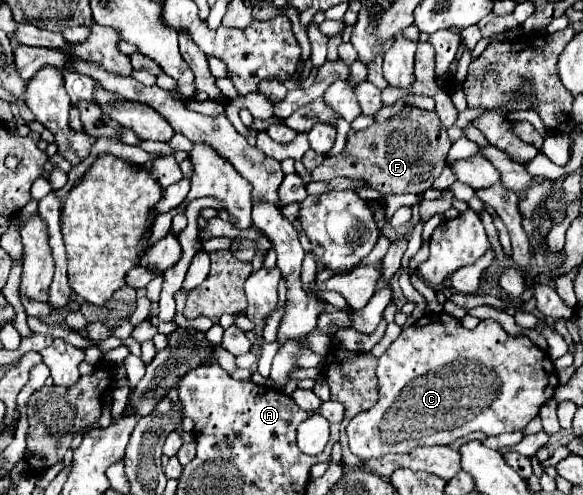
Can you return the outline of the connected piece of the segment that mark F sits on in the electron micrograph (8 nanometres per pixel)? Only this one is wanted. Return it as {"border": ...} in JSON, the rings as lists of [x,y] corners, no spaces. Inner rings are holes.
{"border":[[[405,107],[385,123],[373,123],[371,127],[347,137],[345,149],[335,157],[325,157],[321,165],[311,171],[313,181],[351,177],[367,179],[381,195],[389,193],[415,193],[421,195],[433,185],[445,167],[451,141],[437,111],[421,111],[417,107]]]}

